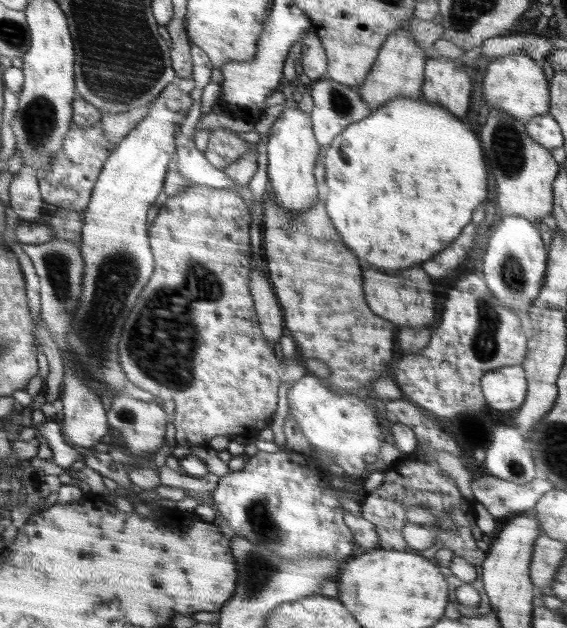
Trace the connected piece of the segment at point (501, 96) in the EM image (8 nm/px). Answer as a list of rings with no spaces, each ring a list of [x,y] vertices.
[[[523,53],[491,61],[483,79],[483,98],[487,110],[502,110],[525,124],[535,116],[550,112],[550,87],[542,63]]]

